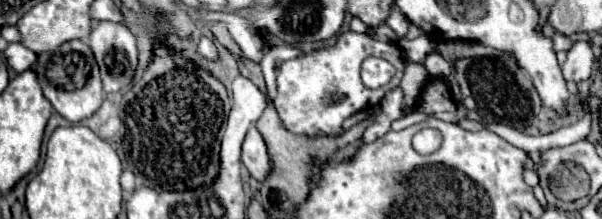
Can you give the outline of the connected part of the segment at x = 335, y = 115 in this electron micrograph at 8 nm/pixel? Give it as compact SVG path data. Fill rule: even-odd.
M344 32L334 46L314 50L306 56L288 60L280 66L278 74L278 96L274 100L276 112L280 116L280 122L290 132L302 134L302 136L338 136L342 134L342 122L362 110L374 108L380 104L384 94L400 84L404 72L404 58L396 44L388 44L382 40L376 40L368 34L356 34L356 32ZM368 56L378 56L394 64L396 74L394 78L378 90L370 90L360 80L360 66Z

